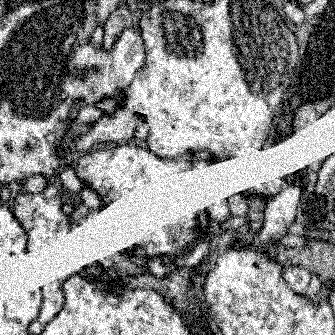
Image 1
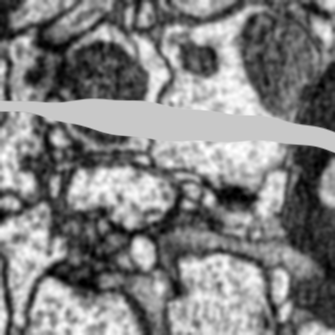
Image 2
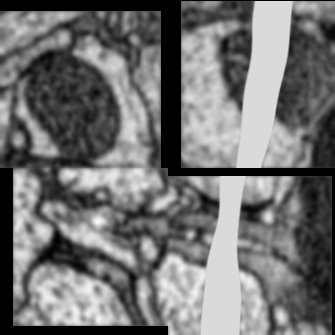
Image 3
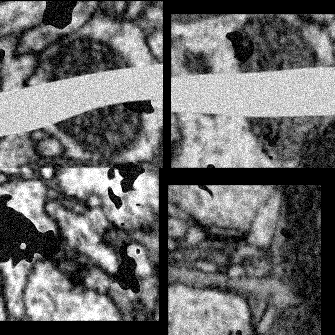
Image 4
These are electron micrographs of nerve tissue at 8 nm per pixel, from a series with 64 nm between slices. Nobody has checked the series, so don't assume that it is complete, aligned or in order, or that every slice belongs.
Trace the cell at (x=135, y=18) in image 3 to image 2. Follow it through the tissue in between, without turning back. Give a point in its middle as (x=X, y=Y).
(x=147, y=17)

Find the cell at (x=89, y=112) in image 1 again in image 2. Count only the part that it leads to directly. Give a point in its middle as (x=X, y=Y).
(x=57, y=138)

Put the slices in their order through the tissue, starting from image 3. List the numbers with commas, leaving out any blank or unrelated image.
3, 4, 2, 1

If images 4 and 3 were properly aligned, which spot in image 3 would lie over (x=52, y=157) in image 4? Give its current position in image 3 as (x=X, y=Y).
(x=33, y=152)

